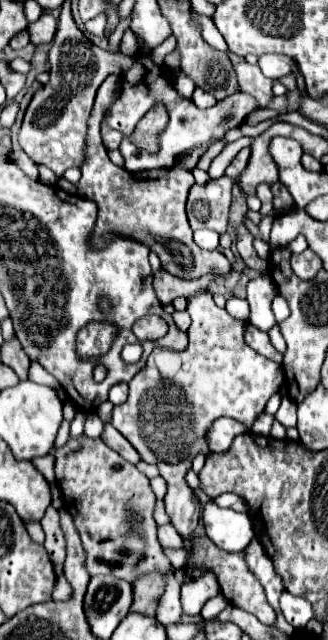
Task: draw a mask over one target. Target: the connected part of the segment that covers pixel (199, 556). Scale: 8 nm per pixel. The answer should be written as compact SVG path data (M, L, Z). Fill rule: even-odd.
M194 536L190 546L188 546L188 570L196 564L216 574L220 590L222 590L222 594L228 602L232 602L234 606L254 614L262 624L274 624L276 616L274 616L274 610L270 608L270 604L264 600L264 588L258 584L258 580L254 580L254 574L248 572L244 556L240 552L220 550L208 536Z

